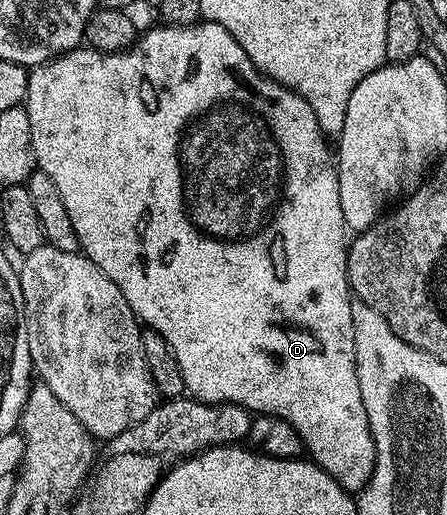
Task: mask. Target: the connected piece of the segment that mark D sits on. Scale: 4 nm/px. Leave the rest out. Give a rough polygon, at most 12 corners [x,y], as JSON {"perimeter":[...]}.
{"perimeter":[[211,21],[29,70],[186,393],[376,447],[316,111]]}

